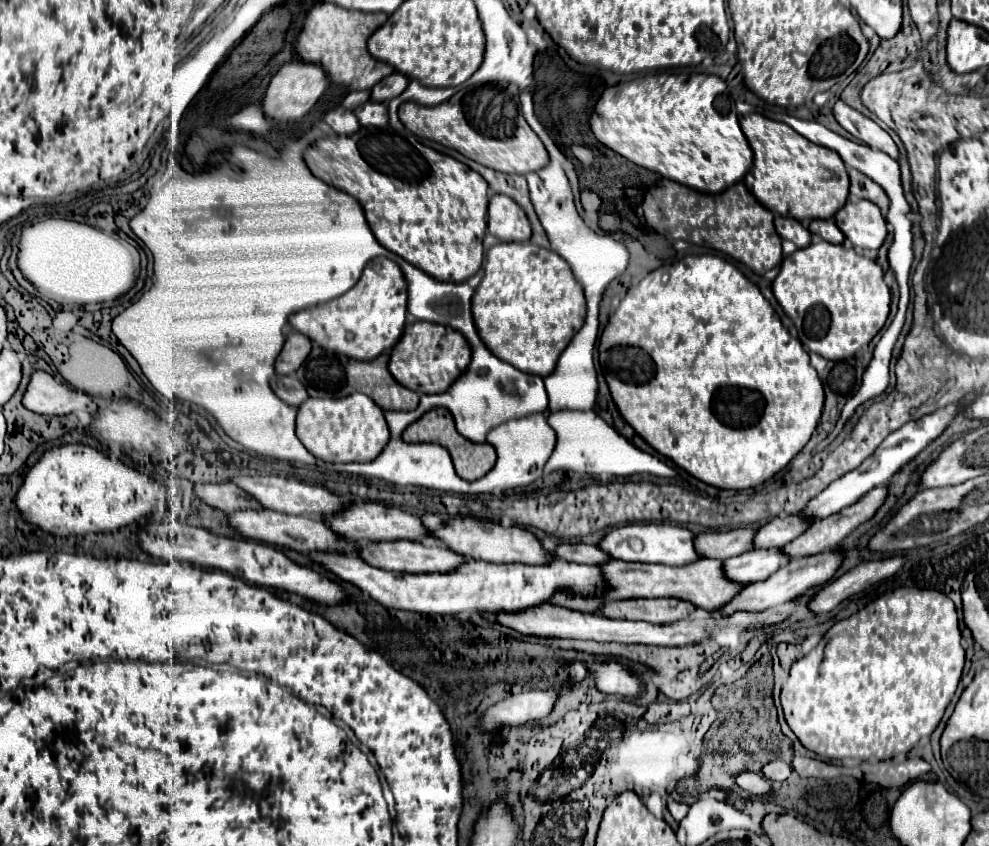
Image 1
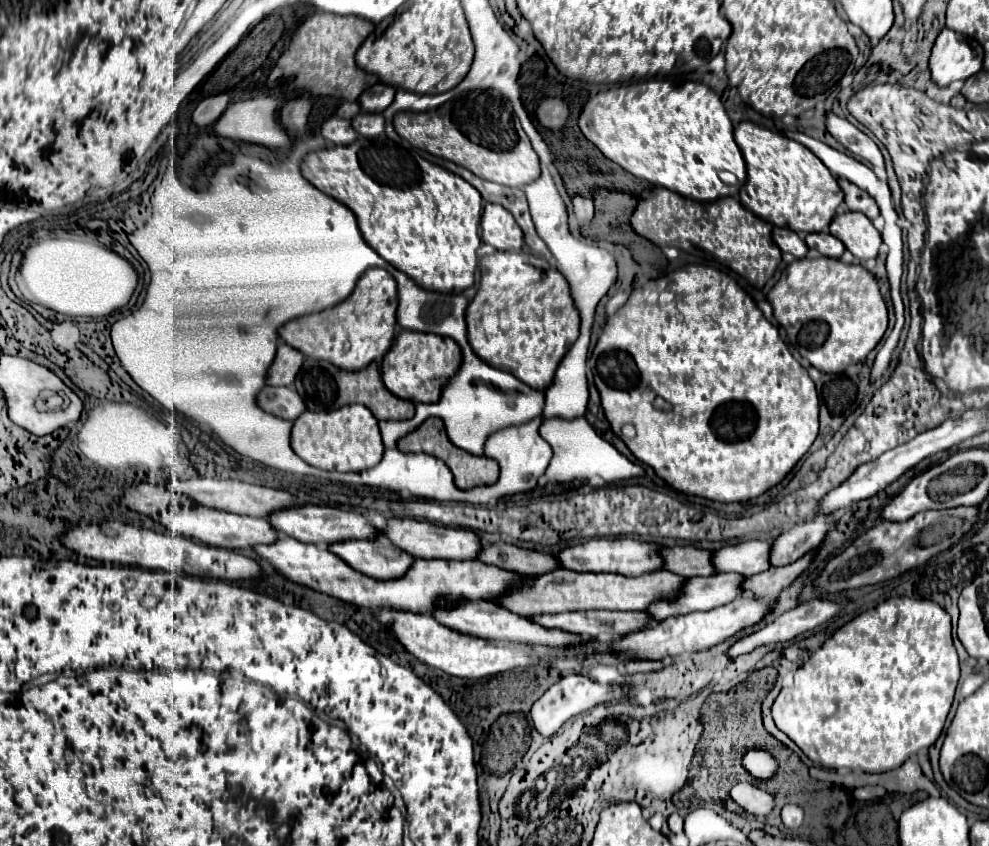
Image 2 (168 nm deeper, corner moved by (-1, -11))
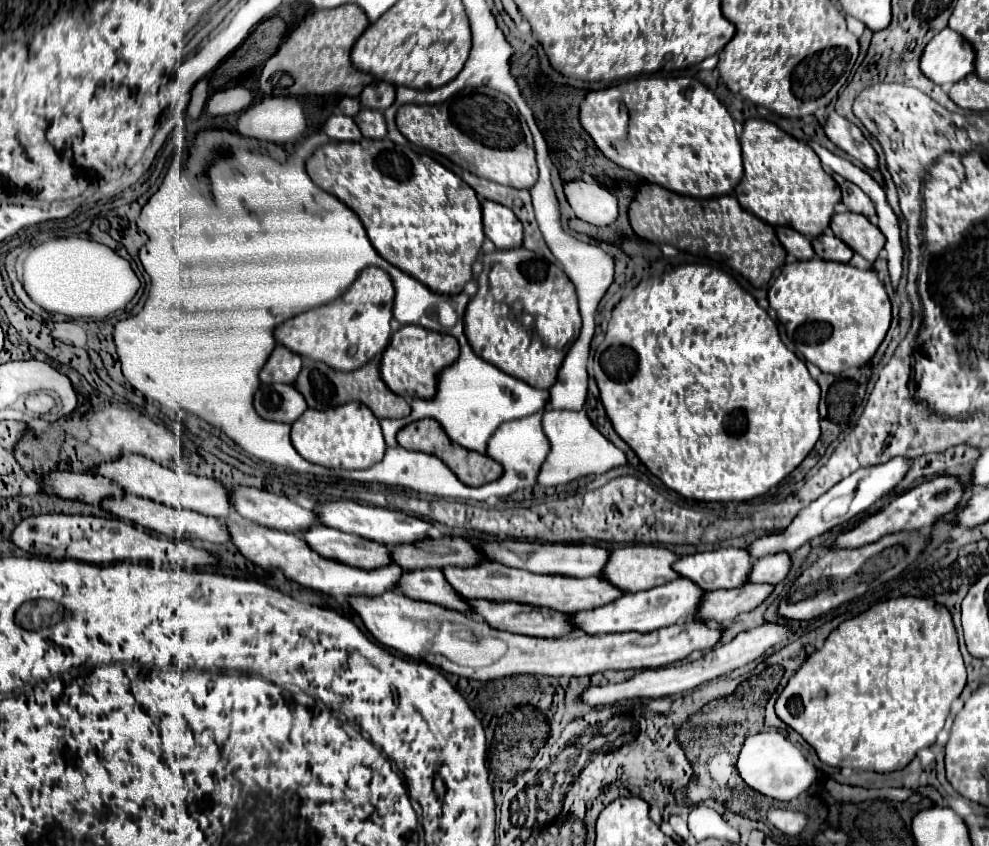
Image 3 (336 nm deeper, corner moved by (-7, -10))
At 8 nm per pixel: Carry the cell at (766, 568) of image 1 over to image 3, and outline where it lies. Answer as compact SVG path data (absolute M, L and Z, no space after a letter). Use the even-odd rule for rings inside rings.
M675 579L671 583L647 589L647 591L639 591L639 593L625 593L619 599L603 605L603 607L595 607L591 611L579 611L569 615L571 625L579 631L579 633L587 633L587 635L603 635L603 633L627 633L627 631L655 631L657 627L667 627L671 623L679 623L679 621L687 621L693 617L693 613L697 611L699 599L705 591L695 587L695 583L691 583L689 579Z

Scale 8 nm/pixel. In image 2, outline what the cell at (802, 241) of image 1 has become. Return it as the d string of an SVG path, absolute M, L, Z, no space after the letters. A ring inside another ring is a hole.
M773 228L773 240L775 244L781 248L781 252L789 252L795 258L805 258L807 256L807 244L799 238L797 232L789 230L789 228Z

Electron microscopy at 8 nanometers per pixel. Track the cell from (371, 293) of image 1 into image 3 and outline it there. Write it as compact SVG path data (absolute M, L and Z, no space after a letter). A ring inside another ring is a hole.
M365 267L353 285L327 305L299 313L275 327L275 341L301 357L323 361L339 371L357 371L371 357L381 353L391 339L393 283L379 267Z

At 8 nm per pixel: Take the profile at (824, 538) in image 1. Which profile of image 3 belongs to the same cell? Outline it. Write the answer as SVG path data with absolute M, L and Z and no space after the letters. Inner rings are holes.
M743 585L735 589L707 591L699 601L695 619L725 625L745 611L753 611L773 591L773 585Z

